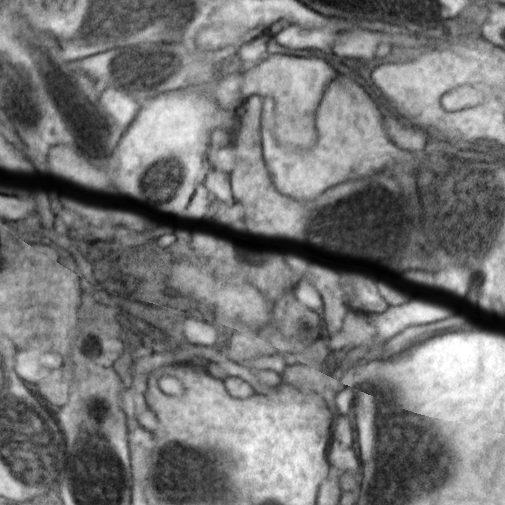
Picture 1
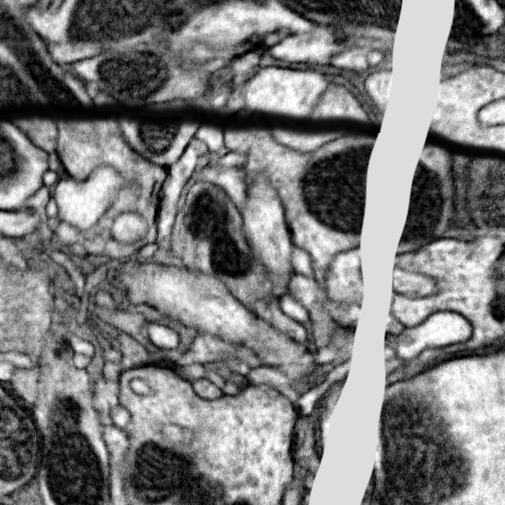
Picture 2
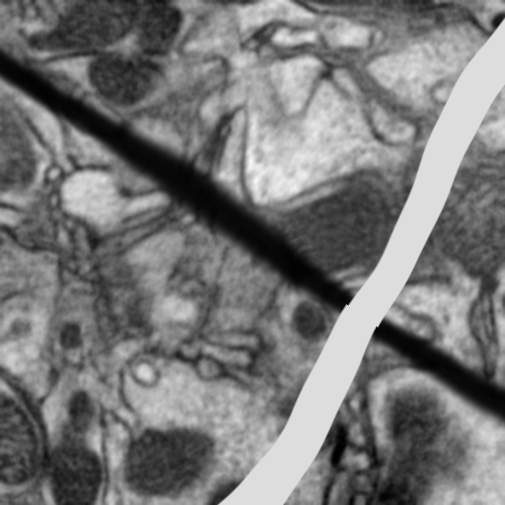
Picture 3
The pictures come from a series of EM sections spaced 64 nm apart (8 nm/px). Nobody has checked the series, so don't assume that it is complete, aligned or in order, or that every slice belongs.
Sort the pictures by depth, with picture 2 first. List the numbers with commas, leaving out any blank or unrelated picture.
2, 1, 3

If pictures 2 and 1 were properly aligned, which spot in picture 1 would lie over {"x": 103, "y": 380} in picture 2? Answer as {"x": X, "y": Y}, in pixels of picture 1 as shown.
{"x": 130, "y": 378}

